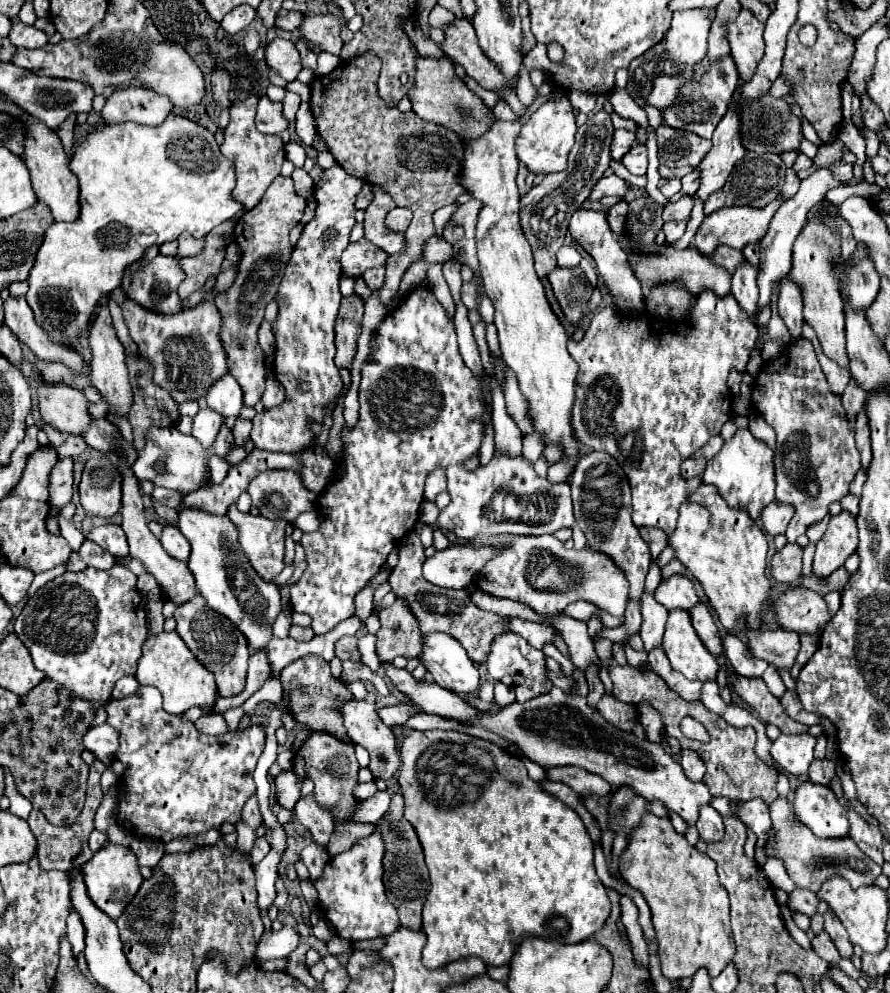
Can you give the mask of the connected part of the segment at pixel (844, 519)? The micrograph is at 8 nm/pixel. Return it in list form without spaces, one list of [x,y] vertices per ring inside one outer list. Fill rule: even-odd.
[[[849,511],[831,517],[825,535],[817,543],[813,557],[813,575],[829,577],[835,569],[843,567],[845,559],[857,549],[857,523]]]

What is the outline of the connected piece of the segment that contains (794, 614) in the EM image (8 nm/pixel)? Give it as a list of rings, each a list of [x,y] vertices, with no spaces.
[[[791,587],[781,597],[773,601],[777,611],[777,623],[783,629],[797,633],[815,633],[823,631],[823,625],[831,619],[823,597],[805,587]]]

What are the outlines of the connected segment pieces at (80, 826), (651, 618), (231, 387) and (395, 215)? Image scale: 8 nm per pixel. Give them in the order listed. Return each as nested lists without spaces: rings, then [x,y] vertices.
[[[95,759],[93,765],[91,765],[91,771],[89,771],[89,781],[87,781],[87,783],[89,783],[89,797],[85,799],[85,807],[83,807],[83,811],[79,813],[75,825],[71,825],[71,827],[67,827],[67,829],[59,829],[59,827],[55,827],[55,825],[51,825],[51,823],[43,817],[43,813],[39,813],[37,809],[33,809],[31,815],[27,817],[27,823],[29,823],[29,827],[31,827],[31,831],[33,831],[35,839],[37,839],[37,853],[39,853],[41,869],[47,869],[47,871],[51,871],[51,869],[71,871],[71,869],[75,869],[75,867],[85,865],[85,863],[91,859],[93,853],[89,851],[87,837],[89,837],[89,833],[93,831],[93,815],[95,815],[95,811],[97,811],[97,807],[101,805],[101,799],[103,799],[103,791],[101,791],[101,785],[99,785],[99,777],[101,777],[103,771],[105,771],[105,765]]]
[[[645,593],[643,601],[641,601],[641,613],[643,613],[643,623],[641,623],[639,635],[643,639],[645,651],[651,651],[657,645],[661,645],[661,637],[663,637],[663,629],[665,629],[669,611],[663,609],[663,605],[659,605],[653,595]]]
[[[223,375],[205,393],[205,403],[223,417],[237,417],[243,409],[243,393],[239,389],[239,383],[231,375]]]
[[[395,207],[387,213],[385,217],[385,225],[387,229],[395,231],[395,233],[405,233],[407,227],[411,223],[411,209],[403,209],[403,207]]]

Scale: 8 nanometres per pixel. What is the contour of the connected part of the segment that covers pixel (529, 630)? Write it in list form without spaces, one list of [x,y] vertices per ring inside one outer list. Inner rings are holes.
[[[511,617],[509,619],[509,631],[521,635],[529,645],[541,649],[545,643],[553,641],[555,627],[551,627],[547,623],[531,623],[531,621],[525,621],[519,617]]]

